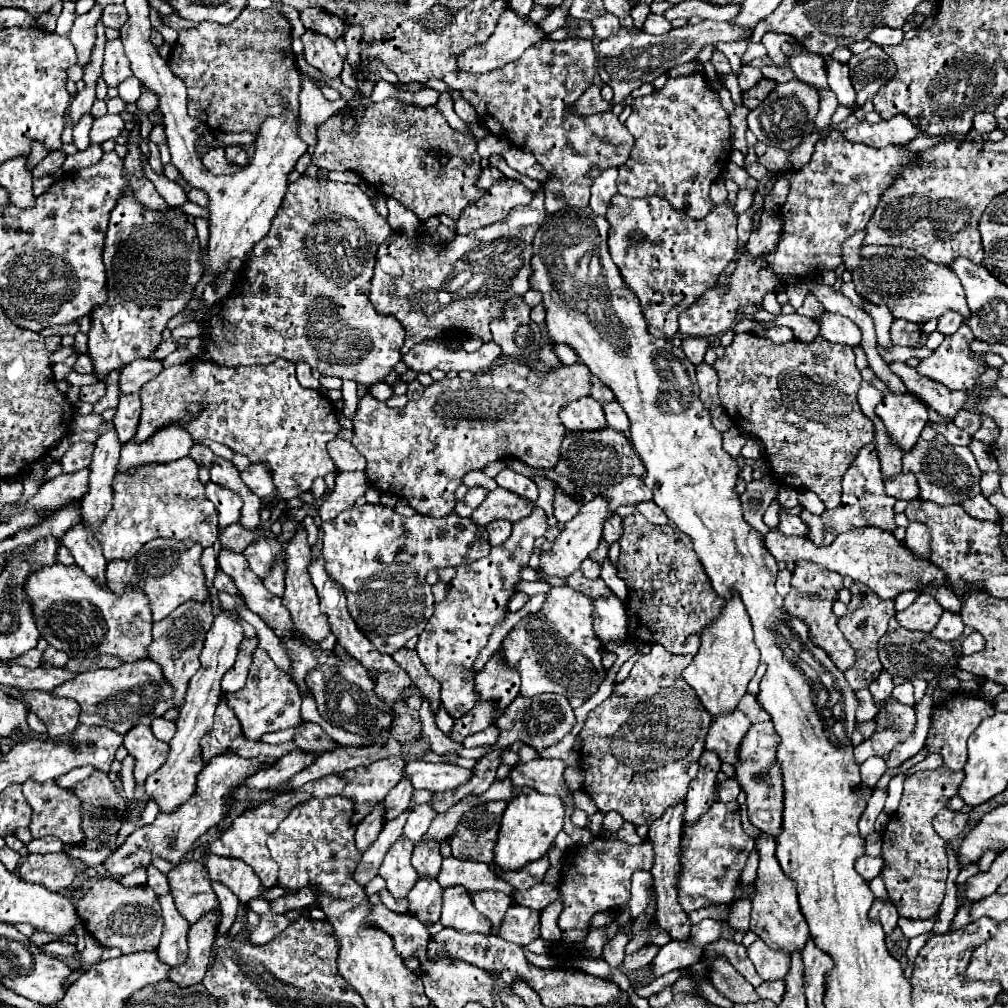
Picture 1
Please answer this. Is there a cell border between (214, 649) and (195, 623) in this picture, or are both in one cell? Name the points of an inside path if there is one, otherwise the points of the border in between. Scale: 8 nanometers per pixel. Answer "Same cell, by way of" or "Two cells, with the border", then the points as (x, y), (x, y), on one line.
Two cells, with the border (179, 708), (184, 704), (188, 681), (191, 680), (200, 668), (200, 653), (206, 640), (207, 632), (213, 625), (214, 615)

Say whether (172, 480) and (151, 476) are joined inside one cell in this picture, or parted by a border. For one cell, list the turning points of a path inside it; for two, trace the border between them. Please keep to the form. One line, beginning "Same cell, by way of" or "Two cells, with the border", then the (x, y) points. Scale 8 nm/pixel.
Same cell, by way of (160, 484)

